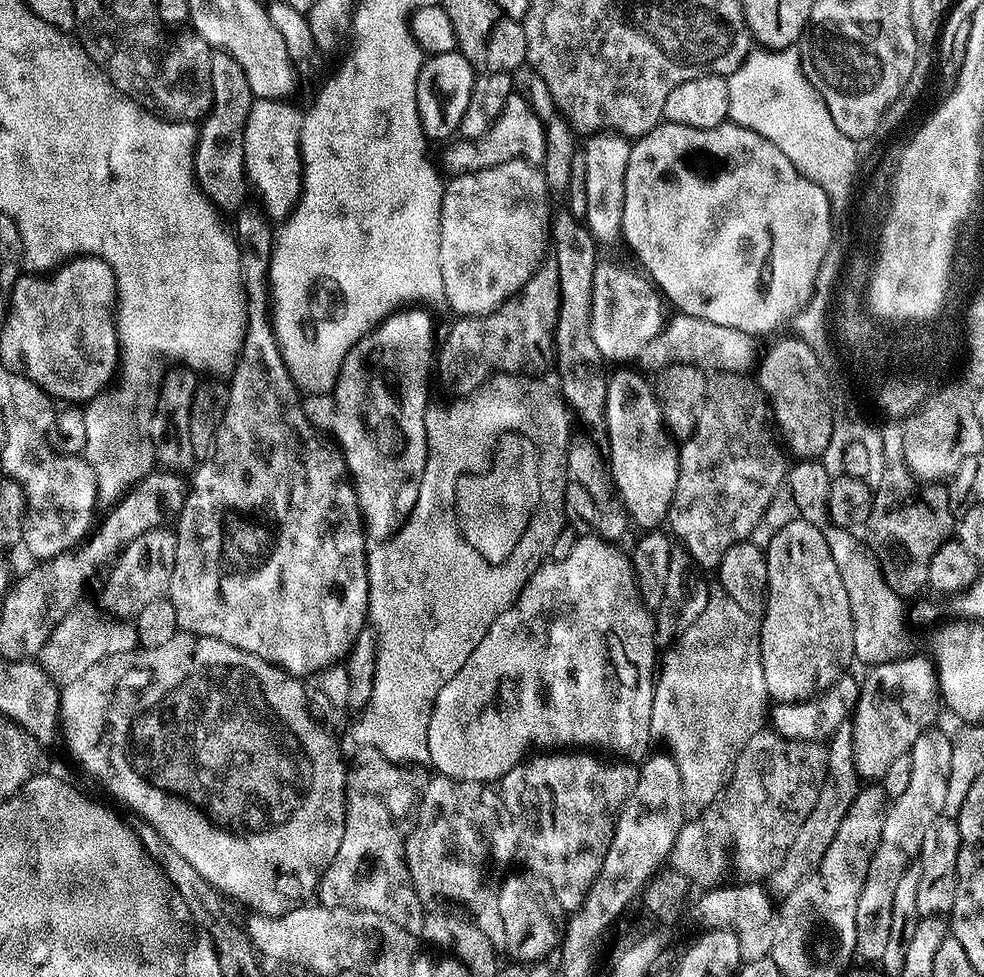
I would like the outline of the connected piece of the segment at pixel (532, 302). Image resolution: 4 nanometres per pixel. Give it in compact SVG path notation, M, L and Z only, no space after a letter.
M548 258L540 265L535 274L521 286L506 302L502 302L493 312L484 316L466 316L457 319L456 325L448 332L448 337L438 344L438 355L434 360L434 368L440 372L440 380L456 398L463 398L470 390L475 390L493 374L536 374L544 363L553 359L552 343L554 342L554 326L558 322L558 266L556 261Z

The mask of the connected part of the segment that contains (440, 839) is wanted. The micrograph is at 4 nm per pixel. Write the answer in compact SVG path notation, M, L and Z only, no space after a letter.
M548 750L543 754L532 754L521 760L518 766L511 768L505 776L500 777L498 782L455 780L449 776L433 775L433 780L425 788L423 785L422 791L419 793L418 803L414 809L416 825L413 826L412 833L410 831L407 833L404 841L404 863L408 866L408 879L411 880L416 897L422 902L422 906L426 910L448 910L453 907L451 904L457 904L461 908L457 909L471 920L474 926L478 926L478 930L482 930L482 934L486 934L486 938L490 938L490 942L497 950L506 949L506 930L502 930L502 910L498 910L499 887L484 888L484 884L488 884L488 868L492 868L492 864L496 864L496 860L500 860L500 856L492 856L492 852L496 852L496 848L552 848L552 864L564 864L564 860L568 860L568 864L564 864L564 868L560 868L560 876L564 876L564 884L568 884L568 888L572 888L572 892L564 892L564 896L572 896L572 904L581 904L585 894L590 890L590 886L598 878L598 870L602 868L602 858L606 858L606 850L610 846L610 838L616 825L616 815L620 812L628 795L634 790L640 777L640 769L635 763L632 765L632 762L599 760L598 757L591 756L588 752L591 751Z

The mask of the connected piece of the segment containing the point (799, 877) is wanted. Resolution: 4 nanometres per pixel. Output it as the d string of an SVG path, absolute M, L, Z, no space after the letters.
M851 723L838 726L838 730L834 730L834 734L826 742L826 747L826 778L822 782L822 790L818 790L818 802L814 802L814 810L810 810L806 822L802 822L798 829L790 850L786 850L786 858L782 858L782 862L766 878L767 891L773 897L789 896L794 890L798 890L798 886L802 886L802 882L806 882L806 878L816 873L818 866L822 866L822 858L826 858L826 850L830 850L830 842L834 842L850 811L850 805L860 793L862 781L854 766L854 734Z

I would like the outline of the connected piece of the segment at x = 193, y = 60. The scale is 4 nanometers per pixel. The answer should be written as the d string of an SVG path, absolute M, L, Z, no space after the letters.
M180 36L156 64L156 77L152 80L151 107L167 119L177 122L200 122L212 108L210 90L210 62L213 49L200 36Z

